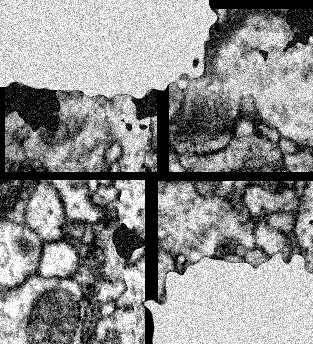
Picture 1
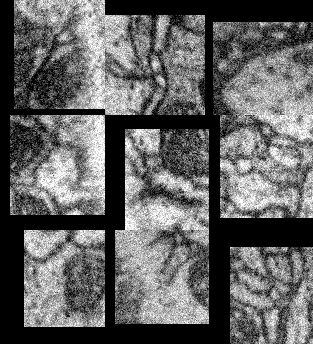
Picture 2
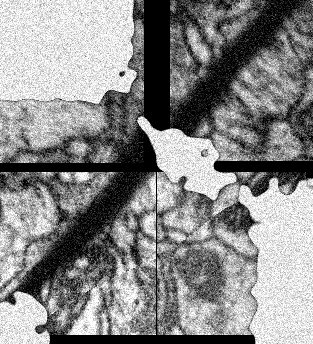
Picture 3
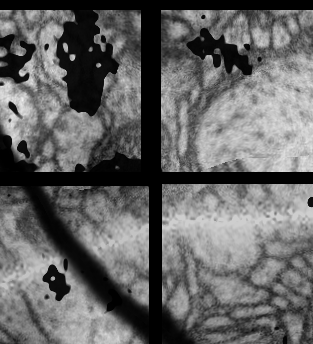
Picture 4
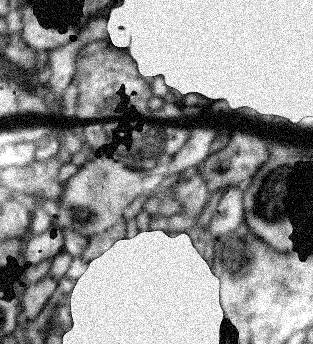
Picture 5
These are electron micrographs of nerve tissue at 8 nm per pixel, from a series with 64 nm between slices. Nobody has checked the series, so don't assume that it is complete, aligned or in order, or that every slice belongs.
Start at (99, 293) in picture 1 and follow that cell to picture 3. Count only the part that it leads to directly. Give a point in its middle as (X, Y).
(185, 219)

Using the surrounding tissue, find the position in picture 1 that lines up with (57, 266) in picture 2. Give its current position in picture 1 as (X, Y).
(29, 301)

